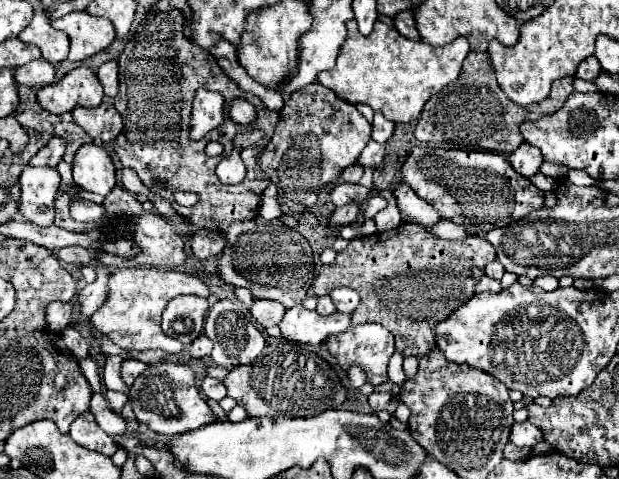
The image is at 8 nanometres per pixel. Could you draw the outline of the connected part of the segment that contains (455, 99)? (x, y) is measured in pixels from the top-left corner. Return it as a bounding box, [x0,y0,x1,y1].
[415,52,573,156]

